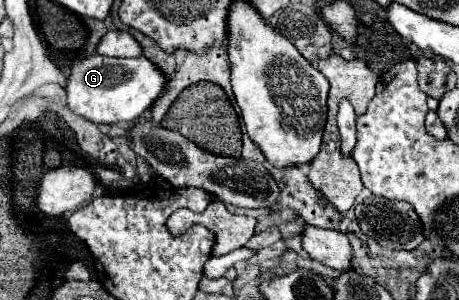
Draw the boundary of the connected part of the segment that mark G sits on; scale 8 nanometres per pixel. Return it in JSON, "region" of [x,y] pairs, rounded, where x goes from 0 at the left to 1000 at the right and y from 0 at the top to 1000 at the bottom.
{"region":[[[198,180],[198,193],[176,193],[159,207],[155,247],[146,253],[146,353],[155,373],[207,407],[285,407],[307,393],[307,380],[359,307],[364,267],[320,193],[233,193]]]}

